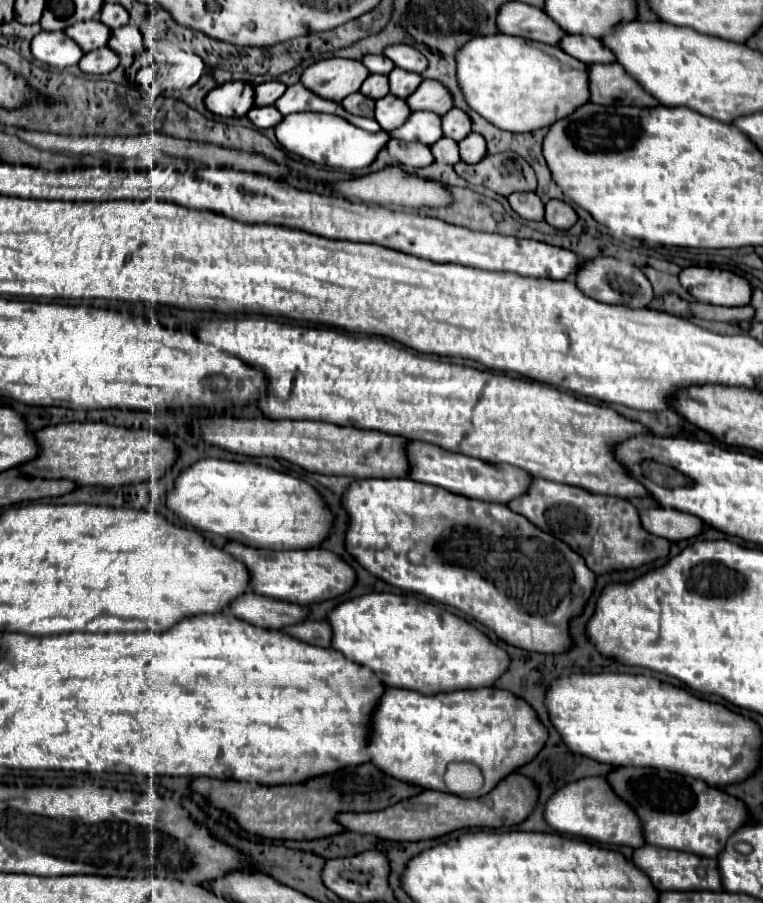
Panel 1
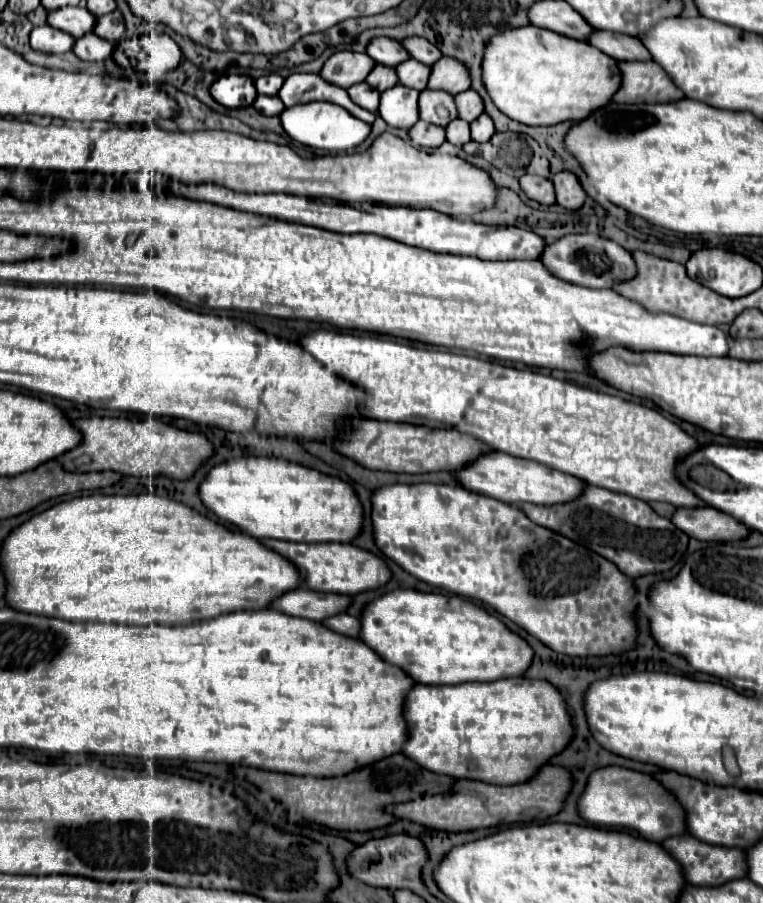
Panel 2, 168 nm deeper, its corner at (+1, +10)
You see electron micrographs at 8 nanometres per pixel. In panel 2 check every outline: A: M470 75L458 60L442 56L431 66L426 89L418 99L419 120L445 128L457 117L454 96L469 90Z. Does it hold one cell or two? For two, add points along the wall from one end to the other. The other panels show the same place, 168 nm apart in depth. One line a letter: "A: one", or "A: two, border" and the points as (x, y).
A: two, border (426, 89), (441, 89), (453, 96)

